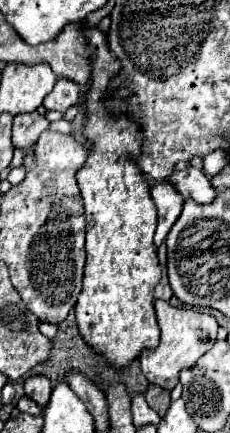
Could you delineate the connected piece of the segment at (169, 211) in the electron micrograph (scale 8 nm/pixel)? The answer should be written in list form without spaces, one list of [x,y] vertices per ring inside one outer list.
[[[168,179],[154,183],[152,201],[158,211],[158,227],[156,227],[156,235],[154,235],[154,245],[160,247],[160,243],[166,239],[170,227],[180,217],[184,201],[182,201],[180,193],[176,191],[176,187]]]

